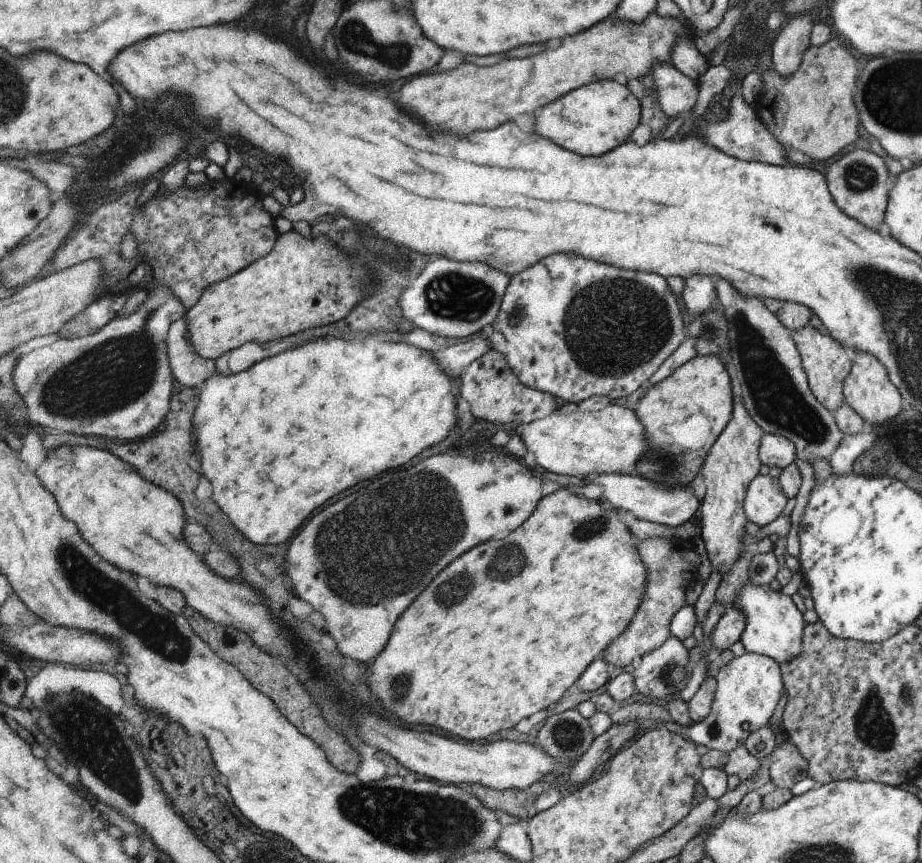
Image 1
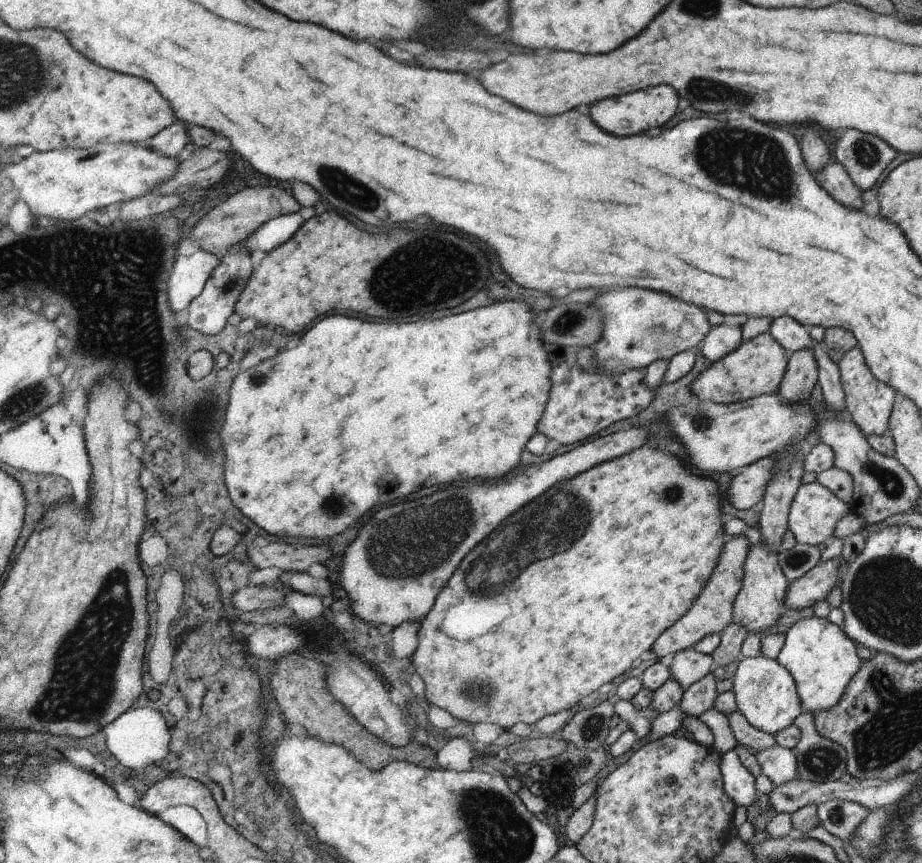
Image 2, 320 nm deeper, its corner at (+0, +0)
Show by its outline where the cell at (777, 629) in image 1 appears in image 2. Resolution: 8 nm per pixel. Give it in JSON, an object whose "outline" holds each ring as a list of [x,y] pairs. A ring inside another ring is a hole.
{"outline":[[[824,617],[802,619],[787,632],[785,644],[776,660],[791,671],[802,709],[811,713],[834,709],[863,663],[858,657],[854,641],[842,627]]]}

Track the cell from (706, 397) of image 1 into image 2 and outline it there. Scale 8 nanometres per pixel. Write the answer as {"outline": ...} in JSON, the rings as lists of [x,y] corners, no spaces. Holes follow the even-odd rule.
{"outline":[[[769,332],[756,336],[742,344],[722,360],[712,363],[698,375],[692,385],[695,399],[711,400],[715,403],[735,403],[757,396],[772,394],[779,390],[787,374],[790,352]]]}

